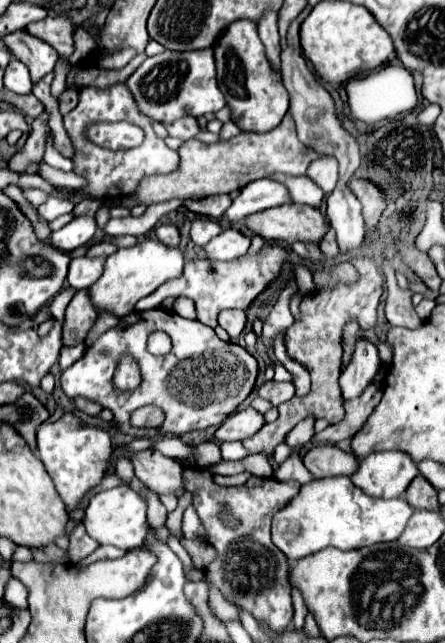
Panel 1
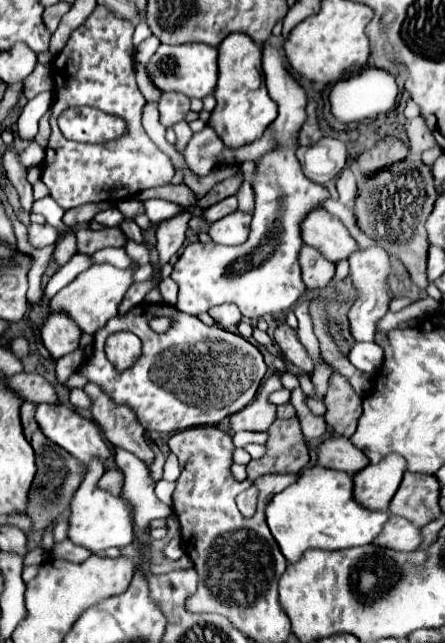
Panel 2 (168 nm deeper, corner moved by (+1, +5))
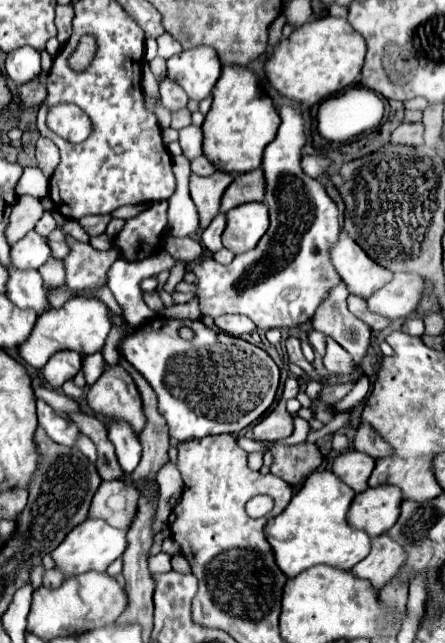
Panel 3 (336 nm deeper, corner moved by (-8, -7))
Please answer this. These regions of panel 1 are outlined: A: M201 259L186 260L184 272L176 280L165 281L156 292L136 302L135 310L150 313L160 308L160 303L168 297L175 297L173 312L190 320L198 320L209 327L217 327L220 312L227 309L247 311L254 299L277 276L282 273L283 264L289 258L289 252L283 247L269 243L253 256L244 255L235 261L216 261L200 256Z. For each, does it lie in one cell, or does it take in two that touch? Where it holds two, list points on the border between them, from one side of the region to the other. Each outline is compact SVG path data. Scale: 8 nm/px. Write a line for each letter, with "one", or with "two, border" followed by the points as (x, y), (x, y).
A: two, border (176, 298), (178, 296), (188, 297), (195, 305), (197, 319)

